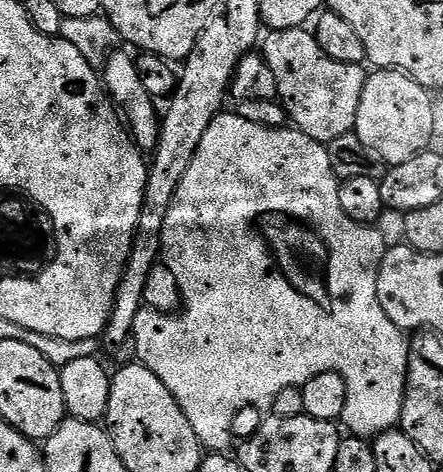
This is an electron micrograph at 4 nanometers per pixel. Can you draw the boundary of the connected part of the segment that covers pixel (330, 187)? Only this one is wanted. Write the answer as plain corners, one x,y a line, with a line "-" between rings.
223,111
210,124
208,131
204,131
204,139
200,139
200,147
196,147
192,167
188,167
172,199
162,228
161,260
171,269
178,284
180,312
171,315
169,312
142,308
140,315
136,315
132,338
134,353
138,356
135,357
137,364
148,367
148,371
152,371
152,375
156,375
160,383
172,391
172,399
180,403
180,411
184,411
188,423
192,423
192,431
196,431
196,439
200,439
203,450
226,451
230,445
229,429
233,427
234,416
241,409
269,410
280,391
304,386
308,379
321,373
338,373
346,380
346,402
340,421
350,428
347,430
353,436
373,439
401,422
410,344
407,334
398,329
388,315
384,315
384,307
380,307
376,291
378,268
386,254
388,242
378,227
361,225
344,215
344,207
340,207
339,184
338,177
332,171
332,162
328,160
326,145
293,127
266,128
260,123
250,123
238,117
234,111

